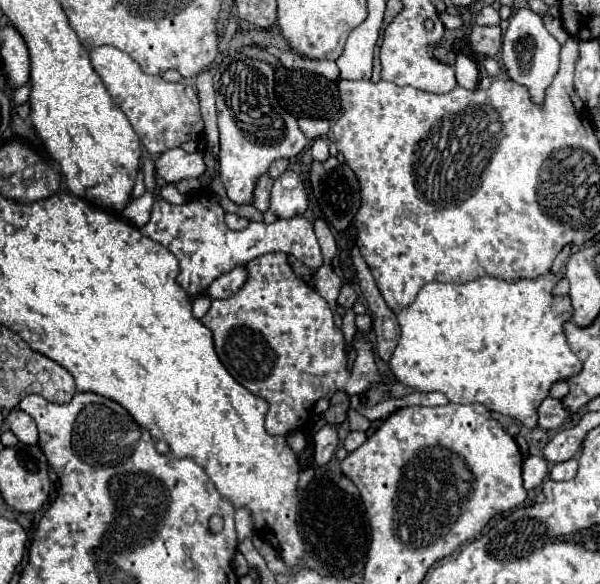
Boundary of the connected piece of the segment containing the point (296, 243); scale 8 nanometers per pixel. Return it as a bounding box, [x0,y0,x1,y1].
[140,189,322,297]

